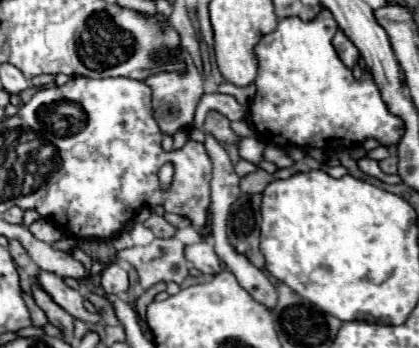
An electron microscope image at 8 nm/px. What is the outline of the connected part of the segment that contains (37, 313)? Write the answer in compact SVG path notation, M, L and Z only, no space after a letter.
M23 294L23 296L25 296L25 304L27 304L29 312L31 312L33 326L45 326L45 324L47 324L47 316L45 316L45 312L35 304L35 300L33 300L29 294Z

